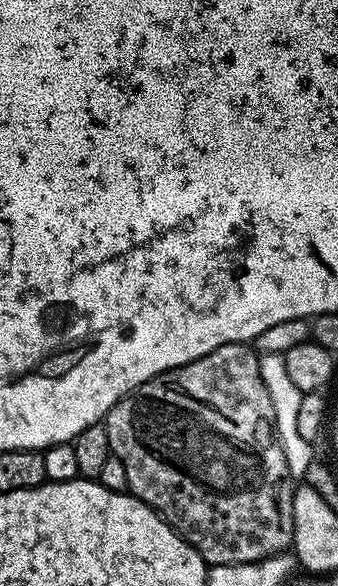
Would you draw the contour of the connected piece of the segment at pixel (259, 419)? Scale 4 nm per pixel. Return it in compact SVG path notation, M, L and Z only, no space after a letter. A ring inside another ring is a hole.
M231 342L222 348L214 348L214 352L206 356L198 356L198 360L190 360L190 364L175 366L172 370L146 380L137 390L131 390L125 398L113 404L103 423L110 436L112 457L122 460L122 468L126 468L130 493L145 502L151 510L155 510L178 536L182 536L182 540L186 540L194 547L198 556L202 556L202 560L209 567L236 566L239 562L260 562L263 558L283 555L287 551L284 549L292 546L294 479L292 473L288 471L286 456L276 436L274 404L270 404L270 392L266 392L266 384L262 380L260 354L251 345Z

